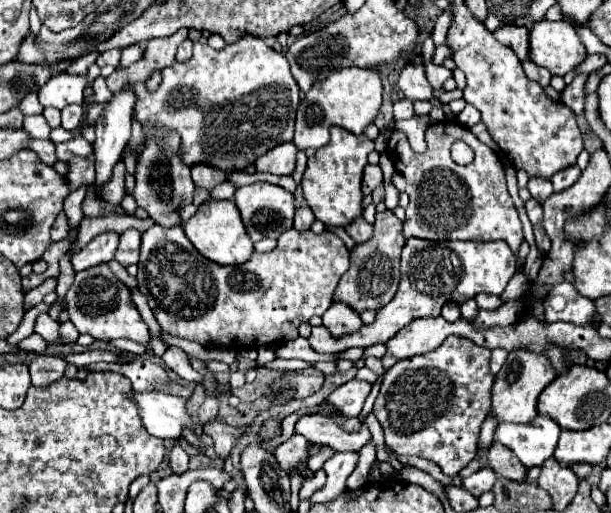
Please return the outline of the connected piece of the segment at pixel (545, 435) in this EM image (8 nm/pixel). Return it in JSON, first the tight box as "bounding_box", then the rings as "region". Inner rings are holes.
{"bounding_box":[493,415,559,467],"region":[[[539,415],[535,421],[525,425],[497,425],[493,433],[493,441],[505,445],[515,453],[515,457],[527,467],[541,467],[547,461],[557,445],[559,439],[559,425]]]}

